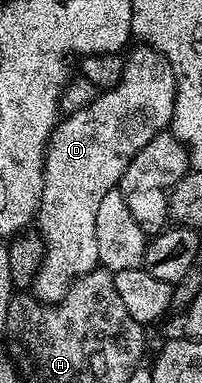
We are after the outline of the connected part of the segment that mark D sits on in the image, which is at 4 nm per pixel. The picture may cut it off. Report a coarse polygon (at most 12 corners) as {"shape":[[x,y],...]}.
{"shape":[[132,48],[43,156],[33,296],[99,265],[97,203],[173,119],[175,76]]}

